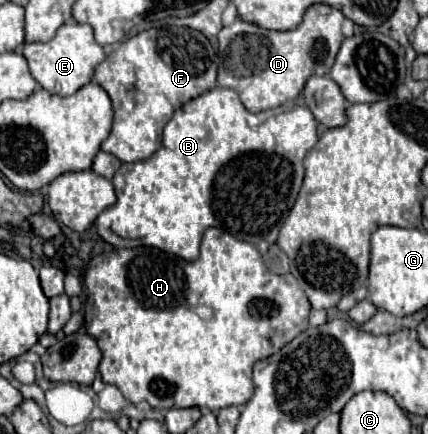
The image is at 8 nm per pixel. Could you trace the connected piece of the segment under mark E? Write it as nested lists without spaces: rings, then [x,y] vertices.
[[[76,21],[64,23],[56,31],[56,37],[46,41],[46,43],[30,43],[30,41],[26,41],[24,49],[22,49],[22,55],[26,57],[30,73],[38,81],[38,85],[44,87],[46,91],[50,91],[54,95],[62,95],[62,97],[72,95],[80,87],[90,83],[92,75],[94,75],[94,67],[98,63],[102,63],[104,57],[106,57],[102,47],[94,41],[92,27],[90,25],[80,25]]]

